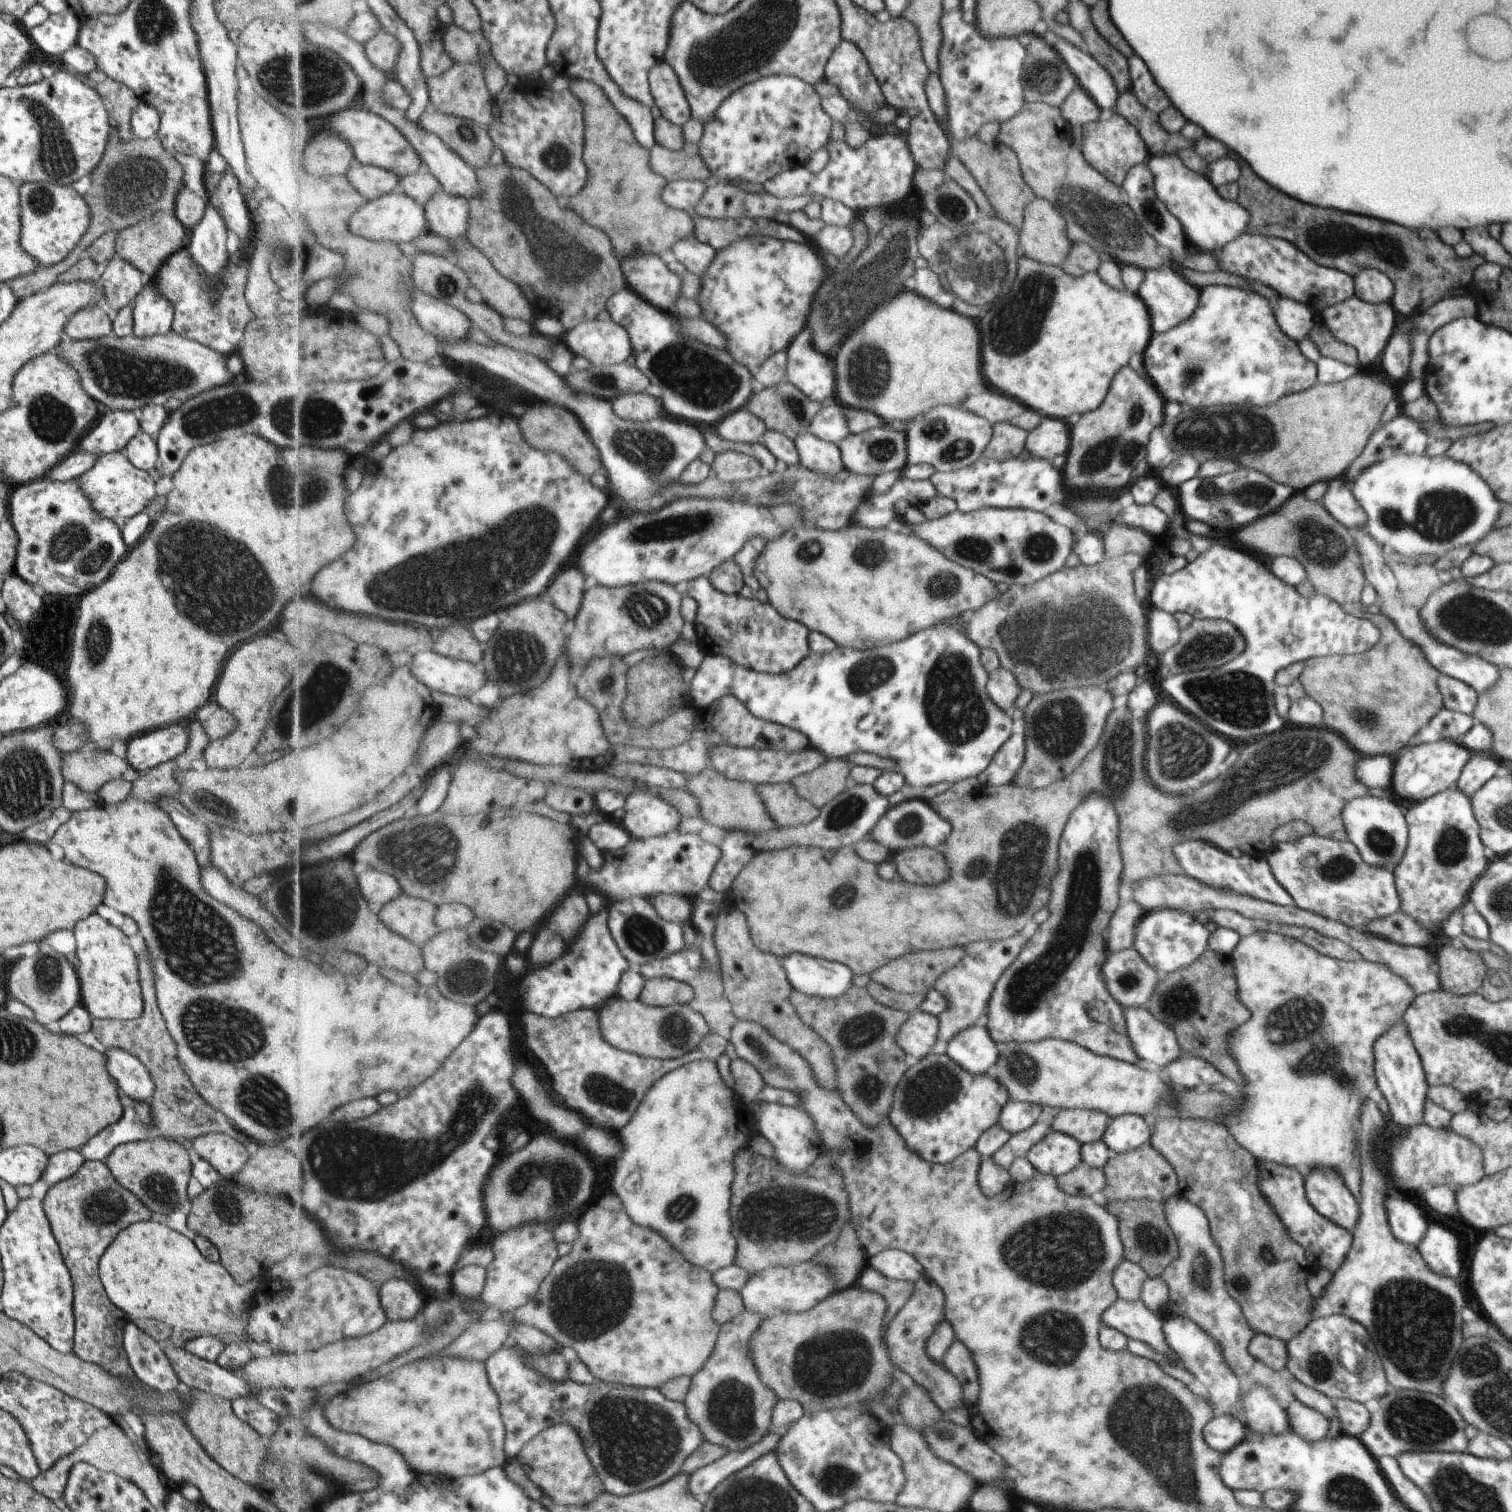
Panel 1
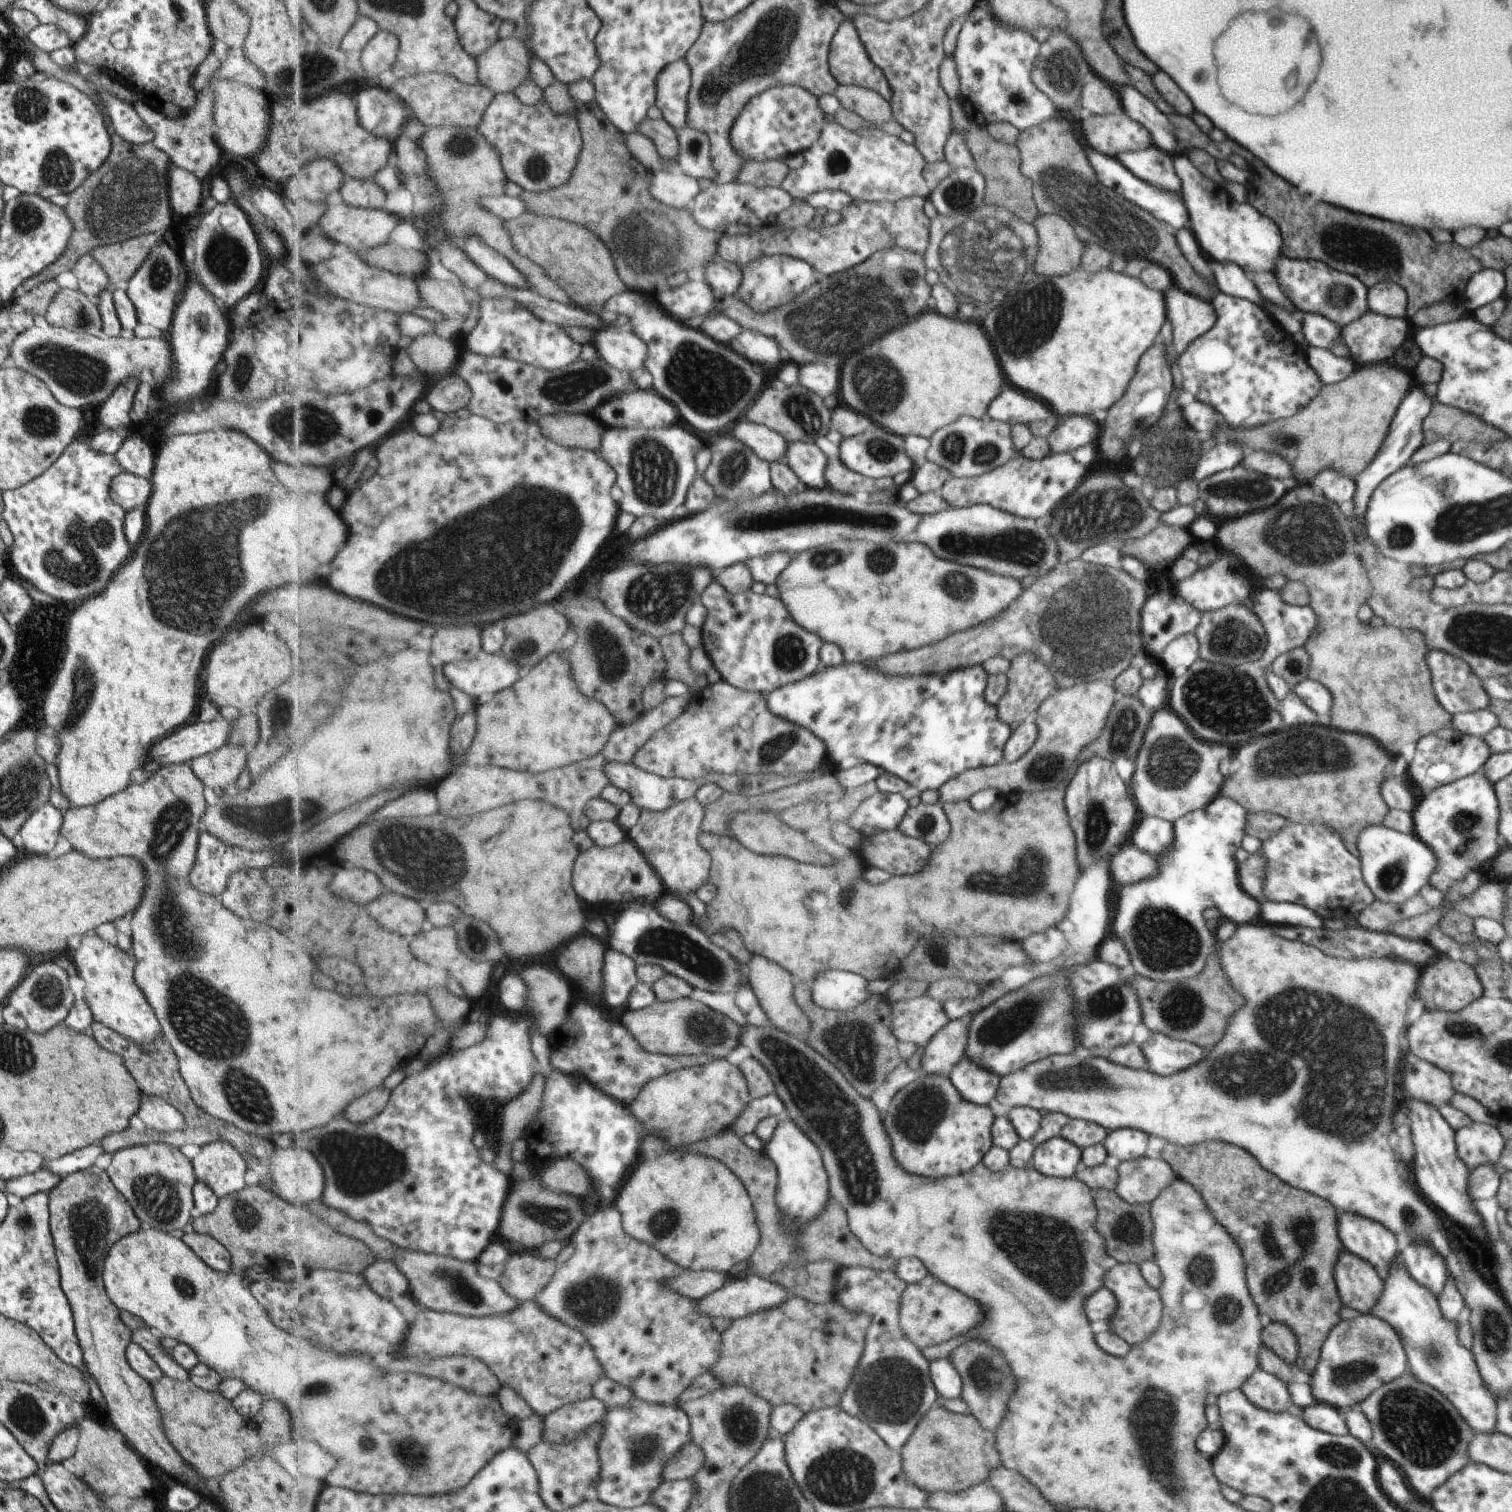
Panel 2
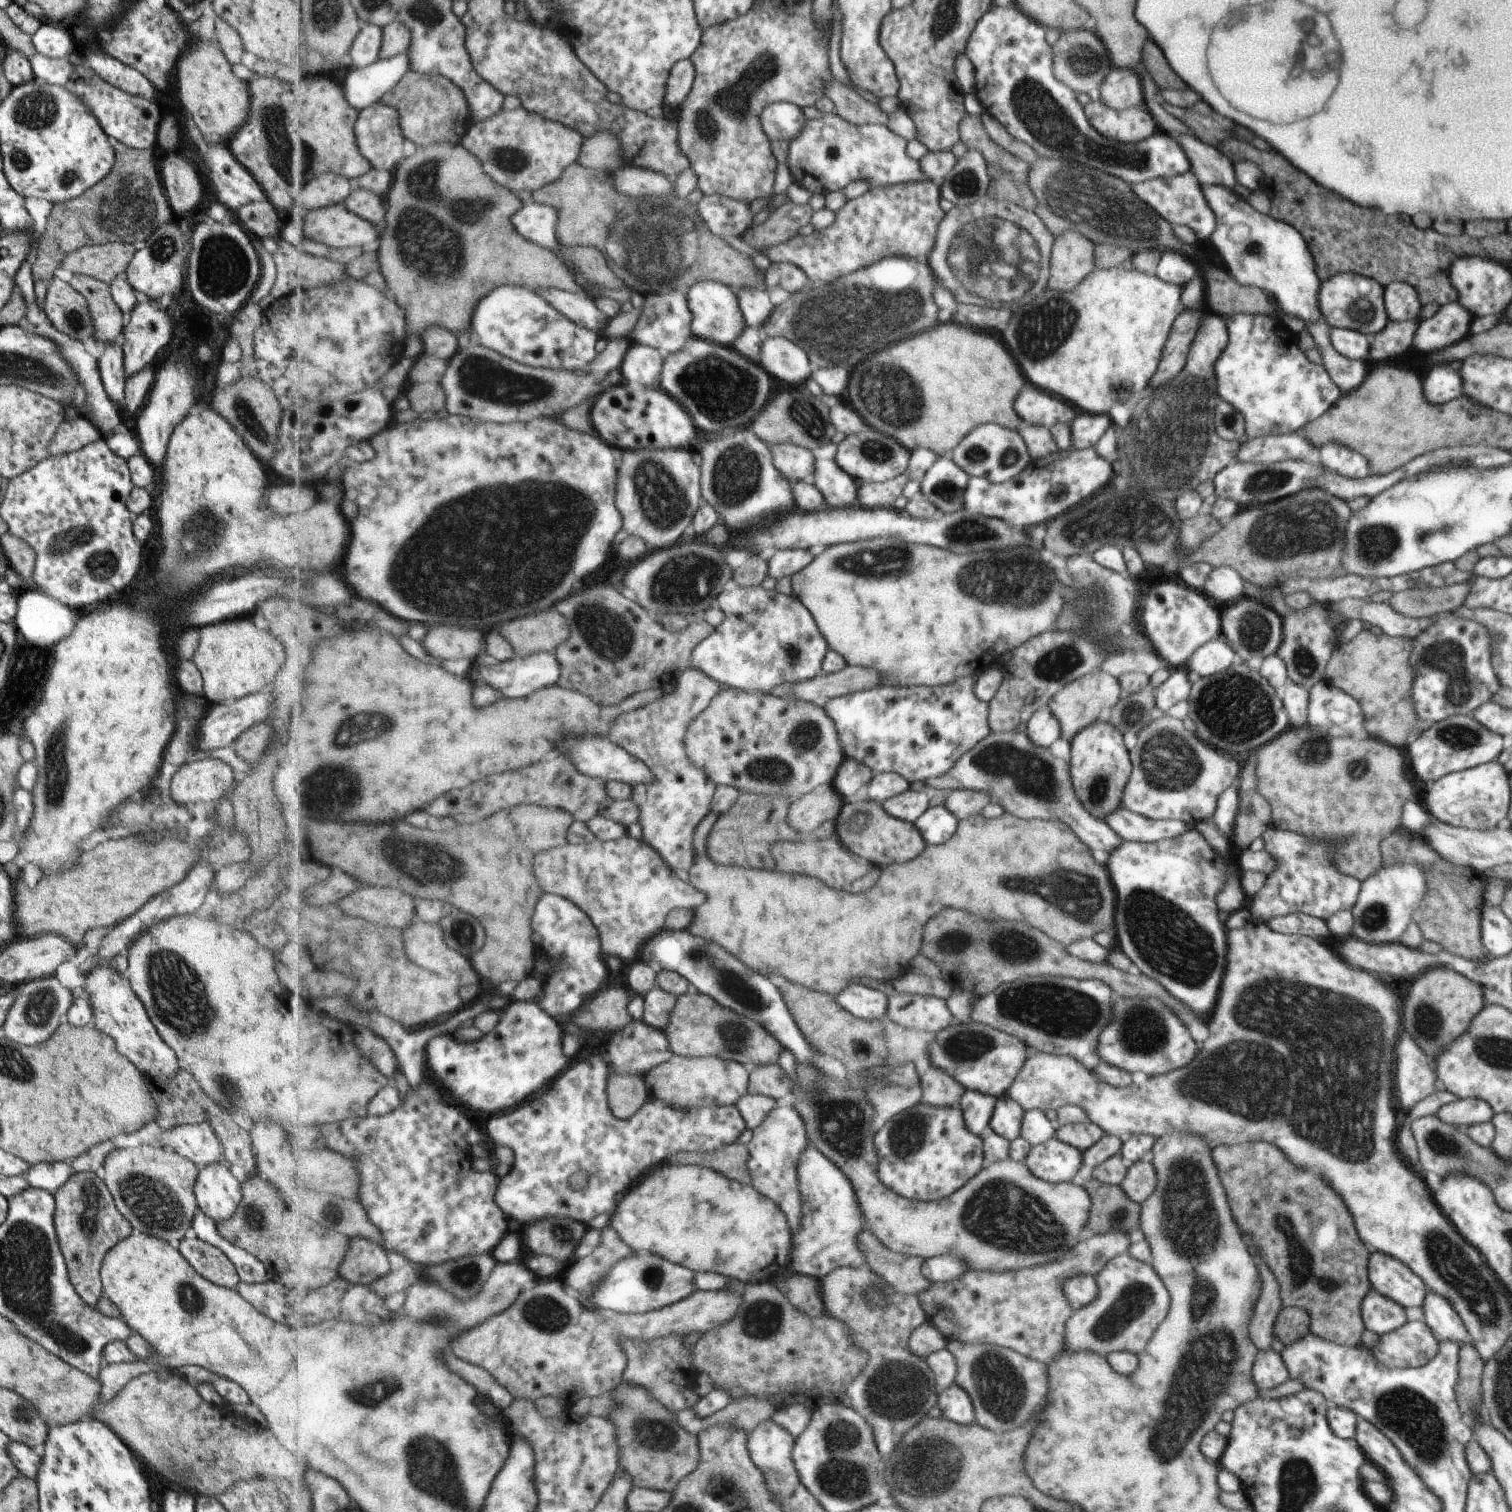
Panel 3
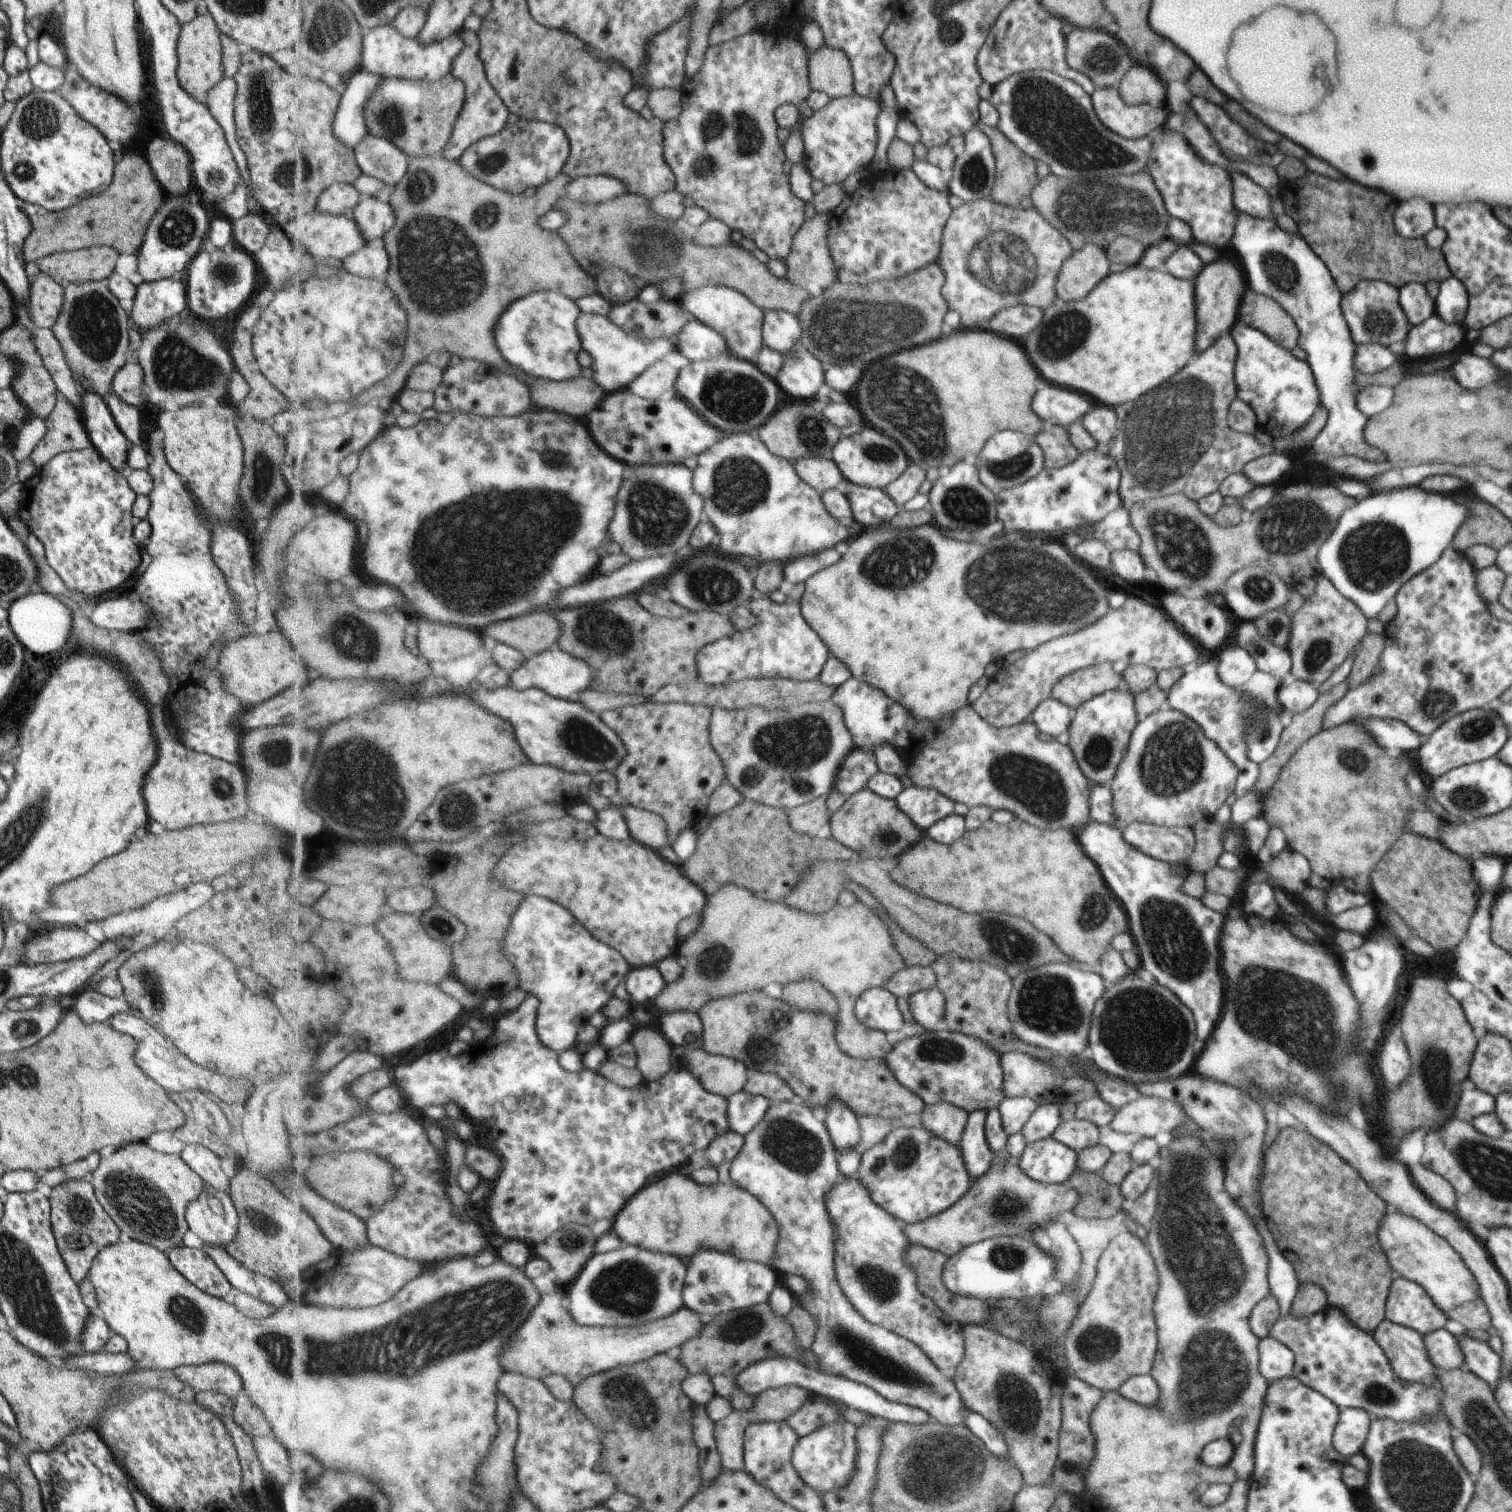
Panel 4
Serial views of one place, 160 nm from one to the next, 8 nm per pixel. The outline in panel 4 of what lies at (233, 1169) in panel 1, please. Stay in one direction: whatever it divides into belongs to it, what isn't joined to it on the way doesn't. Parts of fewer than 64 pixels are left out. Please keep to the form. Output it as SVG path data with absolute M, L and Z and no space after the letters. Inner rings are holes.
M204 1185L203 1190L185 1207L184 1220L187 1229L194 1232L203 1243L224 1246L235 1236L238 1216L228 1192Z

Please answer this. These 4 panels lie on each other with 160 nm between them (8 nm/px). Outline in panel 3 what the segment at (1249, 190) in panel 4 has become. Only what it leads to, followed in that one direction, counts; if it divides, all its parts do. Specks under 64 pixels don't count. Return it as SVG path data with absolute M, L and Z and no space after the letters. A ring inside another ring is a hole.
M1193 135L1173 136L1173 140L1183 148L1184 155L1188 157L1189 170L1201 185L1223 185L1233 191L1236 181L1232 164L1214 146L1202 143Z

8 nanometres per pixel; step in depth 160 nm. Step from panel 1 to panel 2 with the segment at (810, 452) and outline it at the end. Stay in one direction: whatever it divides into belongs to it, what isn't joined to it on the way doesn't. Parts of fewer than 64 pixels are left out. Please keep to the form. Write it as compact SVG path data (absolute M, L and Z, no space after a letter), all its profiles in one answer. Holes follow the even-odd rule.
M826 436L817 438L813 443L821 448L821 452L823 452L825 458L827 458L825 480L834 489L847 494L863 493L869 496L869 494L875 491L882 491L889 487L897 487L893 486L893 480L889 477L874 479L851 470L840 459L839 446L829 441Z

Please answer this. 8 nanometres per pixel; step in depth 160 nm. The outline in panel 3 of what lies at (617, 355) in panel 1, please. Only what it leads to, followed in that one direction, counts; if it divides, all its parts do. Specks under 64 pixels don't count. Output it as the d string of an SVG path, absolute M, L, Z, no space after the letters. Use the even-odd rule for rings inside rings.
M634 343L619 371L624 381L634 387L661 387L665 358L655 348Z

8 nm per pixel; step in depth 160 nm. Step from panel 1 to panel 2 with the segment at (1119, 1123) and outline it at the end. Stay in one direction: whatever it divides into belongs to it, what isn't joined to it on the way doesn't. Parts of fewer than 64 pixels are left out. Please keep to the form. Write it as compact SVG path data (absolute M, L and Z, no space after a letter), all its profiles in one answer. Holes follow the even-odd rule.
M1121 1127L1112 1131L1102 1140L1112 1162L1128 1161L1143 1157L1147 1146L1147 1134L1133 1127Z

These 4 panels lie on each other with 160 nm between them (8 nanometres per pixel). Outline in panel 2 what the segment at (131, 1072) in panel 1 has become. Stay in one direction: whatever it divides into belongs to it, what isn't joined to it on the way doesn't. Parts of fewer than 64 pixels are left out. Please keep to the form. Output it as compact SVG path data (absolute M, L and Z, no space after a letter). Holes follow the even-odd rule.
M141 1088L138 1096L140 1101L134 1114L135 1118L139 1118L144 1123L145 1128L165 1134L184 1128L184 1120L180 1112L161 1097L148 1095L145 1091L141 1091Z

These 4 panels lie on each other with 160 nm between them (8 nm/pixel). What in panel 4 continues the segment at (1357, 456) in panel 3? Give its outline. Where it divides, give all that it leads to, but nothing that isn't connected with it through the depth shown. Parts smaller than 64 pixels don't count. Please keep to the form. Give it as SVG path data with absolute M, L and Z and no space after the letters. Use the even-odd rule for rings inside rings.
M1236 212L1235 232L1228 240L1233 248L1235 258L1239 260L1239 266L1243 264L1243 276L1246 286L1255 292L1272 298L1293 319L1298 335L1296 345L1306 354L1306 360L1315 374L1321 396L1321 406L1327 410L1327 419L1323 428L1316 434L1310 444L1309 453L1313 453L1318 459L1327 457L1349 456L1350 453L1358 457L1367 458L1369 462L1382 462L1384 456L1377 448L1373 448L1364 437L1364 424L1368 417L1361 414L1355 408L1353 388L1353 373L1357 371L1352 362L1355 355L1355 342L1348 329L1348 323L1340 309L1341 292L1336 287L1327 265L1312 251L1311 246L1299 235L1293 235L1279 229L1271 219L1256 219L1246 212Z

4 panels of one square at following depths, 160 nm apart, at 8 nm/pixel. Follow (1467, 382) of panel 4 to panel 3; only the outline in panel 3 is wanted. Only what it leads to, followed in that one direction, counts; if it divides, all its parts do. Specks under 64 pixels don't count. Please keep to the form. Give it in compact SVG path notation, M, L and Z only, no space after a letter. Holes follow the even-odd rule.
M1437 366L1433 372L1429 370L1425 376L1425 388L1423 388L1423 398L1427 404L1443 404L1449 402L1451 398L1457 398L1461 392L1459 388L1459 374L1445 368Z

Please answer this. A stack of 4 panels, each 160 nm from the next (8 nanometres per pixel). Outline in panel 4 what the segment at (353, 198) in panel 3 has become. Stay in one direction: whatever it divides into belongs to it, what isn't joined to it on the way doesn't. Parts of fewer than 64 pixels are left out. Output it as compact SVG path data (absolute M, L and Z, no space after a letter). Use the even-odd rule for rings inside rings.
M366 195L361 196L360 203L352 210L351 215L363 230L366 241L383 239L396 221L396 214L390 203Z

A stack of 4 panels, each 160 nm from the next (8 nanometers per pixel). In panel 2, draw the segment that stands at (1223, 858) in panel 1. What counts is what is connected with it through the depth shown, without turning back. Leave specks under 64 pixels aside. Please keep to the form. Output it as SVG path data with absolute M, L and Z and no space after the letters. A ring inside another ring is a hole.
M1149 815L1139 818L1137 828L1133 828L1130 843L1151 856L1160 856L1174 841L1173 824ZM1263 898L1259 903L1261 904L1261 916L1263 916L1265 922L1310 929L1323 927L1322 918L1304 906L1281 901L1275 902Z

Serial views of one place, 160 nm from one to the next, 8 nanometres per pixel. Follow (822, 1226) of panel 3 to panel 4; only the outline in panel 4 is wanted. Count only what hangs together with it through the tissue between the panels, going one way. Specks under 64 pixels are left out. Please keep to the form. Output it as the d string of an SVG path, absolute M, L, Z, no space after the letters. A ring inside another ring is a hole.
M841 1173L836 1185L828 1192L826 1205L832 1223L836 1229L836 1247L834 1261L836 1262L836 1277L842 1291L854 1304L854 1307L872 1323L888 1328L892 1333L905 1337L920 1346L932 1361L945 1374L954 1374L964 1356L964 1337L961 1325L951 1321L946 1314L925 1296L918 1286L918 1276L914 1267L908 1262L906 1252L911 1242L904 1232L905 1222L887 1209L877 1204L872 1197L870 1188L859 1178Z

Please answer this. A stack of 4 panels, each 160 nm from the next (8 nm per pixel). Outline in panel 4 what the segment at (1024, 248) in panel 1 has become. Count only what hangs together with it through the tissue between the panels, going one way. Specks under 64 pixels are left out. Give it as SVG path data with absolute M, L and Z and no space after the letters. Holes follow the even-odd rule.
M1084 244L1065 259L1056 274L1056 296L1062 301L1082 299L1107 273L1109 262L1103 250Z

